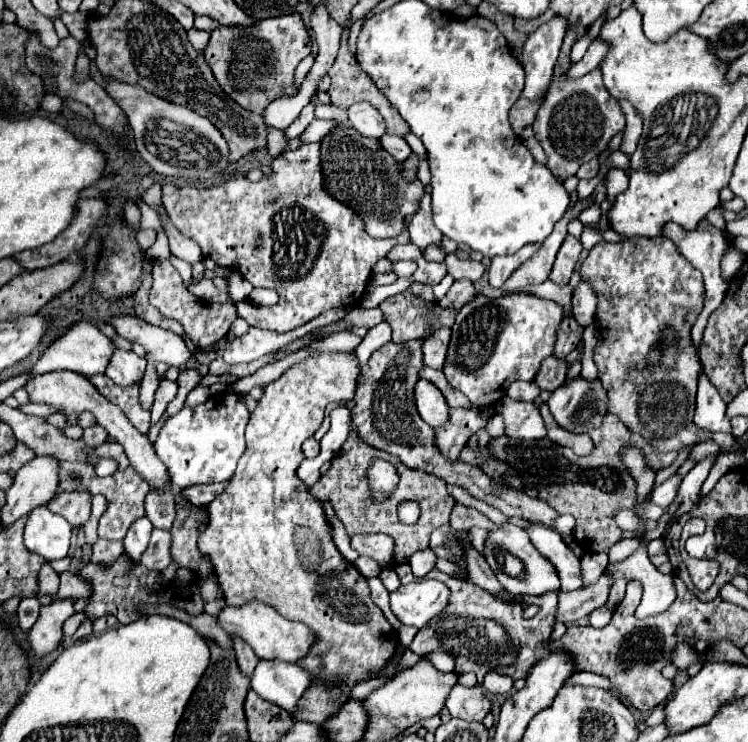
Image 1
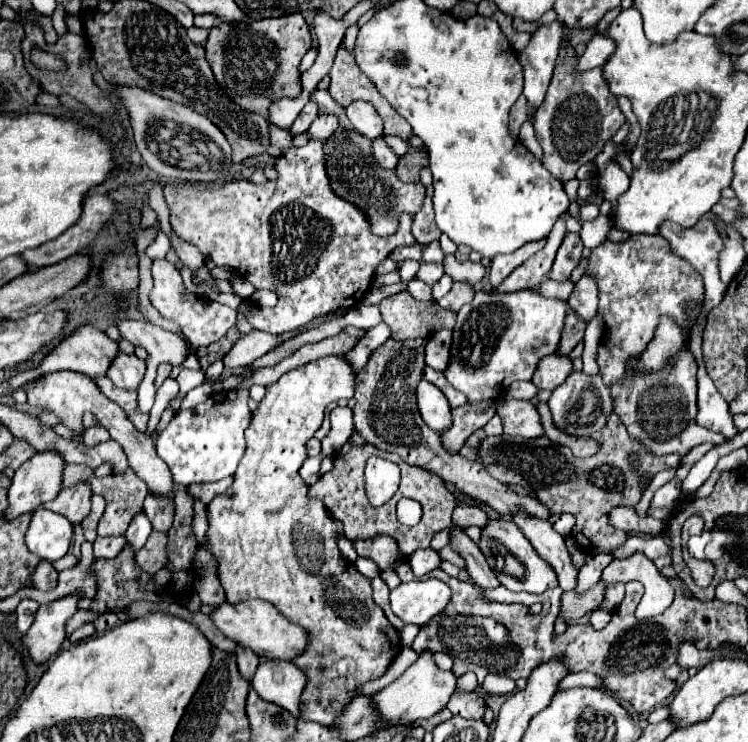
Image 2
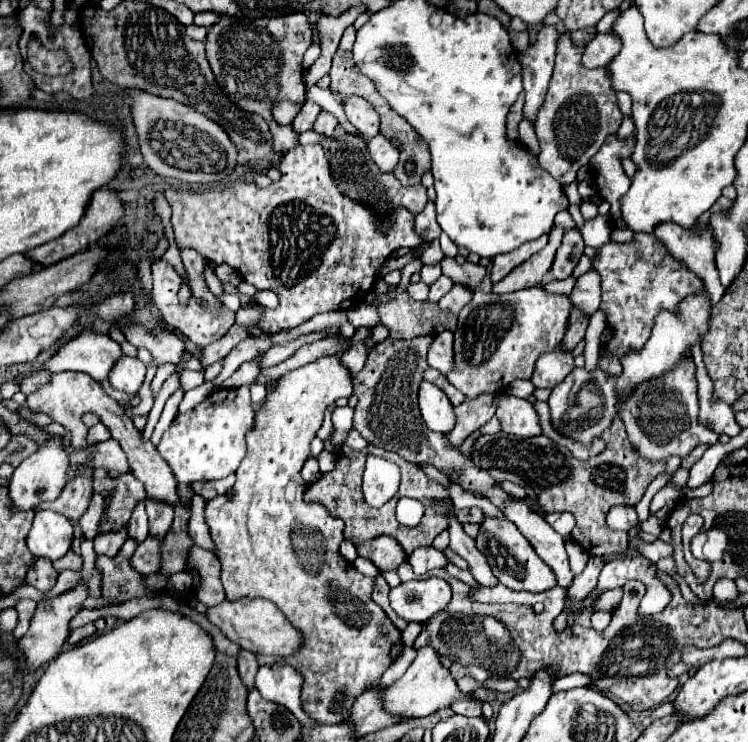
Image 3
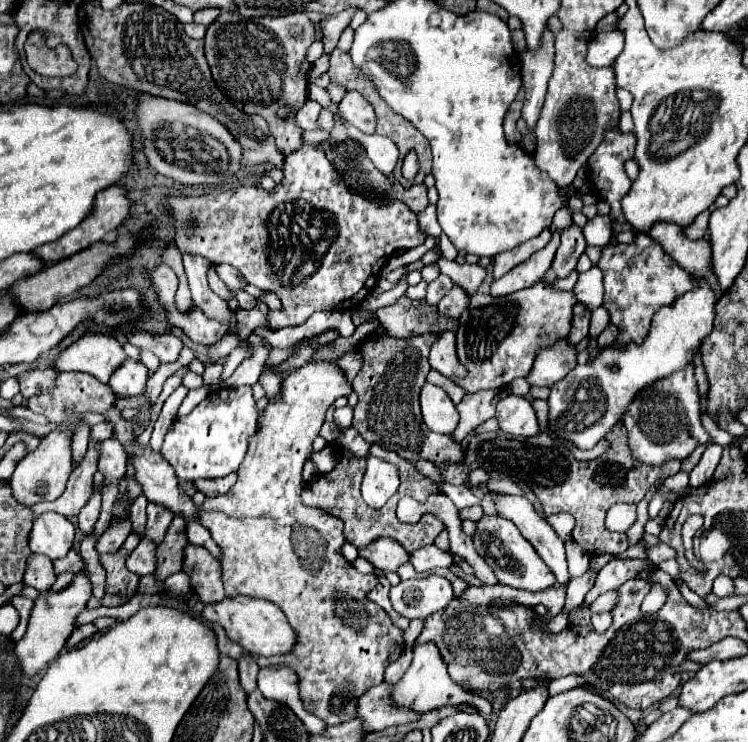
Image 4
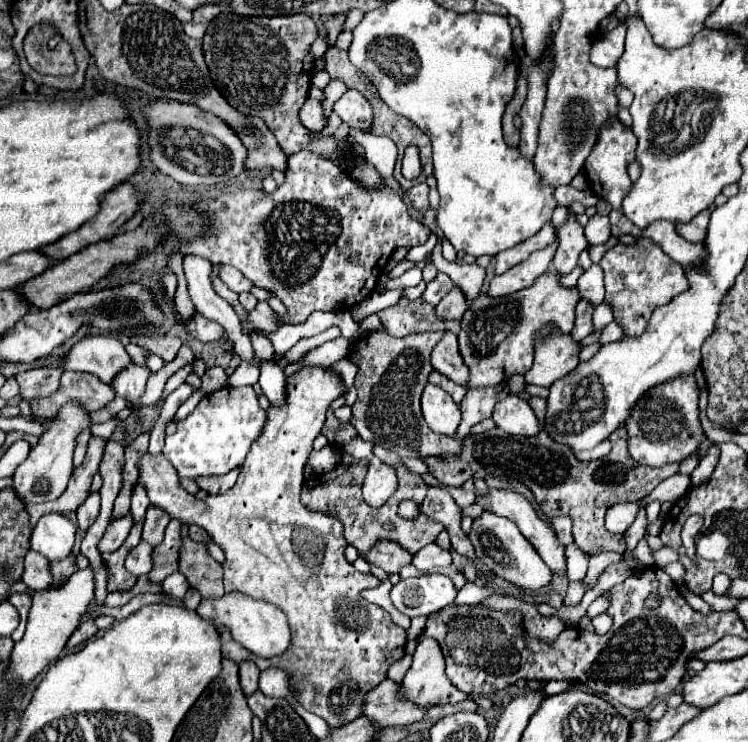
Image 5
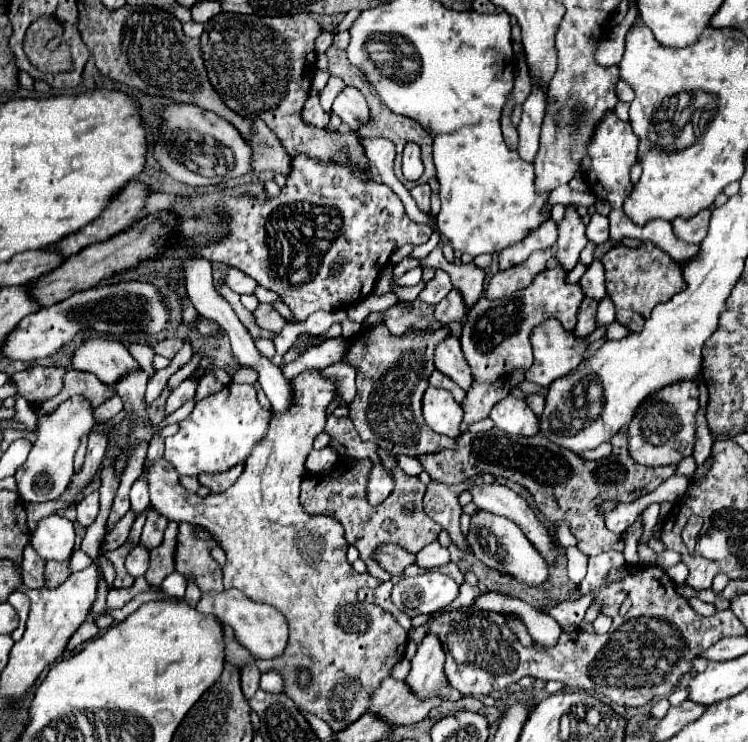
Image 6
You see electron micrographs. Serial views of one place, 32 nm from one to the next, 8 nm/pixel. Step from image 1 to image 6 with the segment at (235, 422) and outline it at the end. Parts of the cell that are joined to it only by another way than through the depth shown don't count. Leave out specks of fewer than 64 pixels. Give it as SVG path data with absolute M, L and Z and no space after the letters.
M228 384L220 392L200 400L192 414L182 420L178 432L166 438L164 458L172 462L180 476L198 476L226 472L242 464L254 444L264 438L270 412L256 400L256 390L250 384Z

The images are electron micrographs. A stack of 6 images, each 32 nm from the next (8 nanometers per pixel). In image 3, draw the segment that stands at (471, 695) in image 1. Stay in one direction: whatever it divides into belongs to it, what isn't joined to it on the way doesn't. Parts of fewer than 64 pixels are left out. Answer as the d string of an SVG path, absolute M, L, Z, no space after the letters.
M464 698L464 700L452 702L450 708L454 714L462 714L462 716L482 716L482 706L474 698Z

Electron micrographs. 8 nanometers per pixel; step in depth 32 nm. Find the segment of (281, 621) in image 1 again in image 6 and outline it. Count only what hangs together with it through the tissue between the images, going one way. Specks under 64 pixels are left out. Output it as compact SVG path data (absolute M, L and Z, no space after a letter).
M228 590L222 594L208 592L208 596L202 594L200 604L196 606L204 616L216 616L220 624L232 626L234 638L252 652L254 658L276 658L284 652L288 644L288 624L286 618L270 604L254 602L248 596L244 596L240 590Z

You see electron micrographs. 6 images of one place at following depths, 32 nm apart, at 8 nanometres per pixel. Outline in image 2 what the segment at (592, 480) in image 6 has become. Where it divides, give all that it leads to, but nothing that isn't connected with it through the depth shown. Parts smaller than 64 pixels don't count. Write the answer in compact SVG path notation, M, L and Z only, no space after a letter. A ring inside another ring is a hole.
M610 414L606 426L594 432L594 440L600 442L600 450L596 454L588 458L574 458L570 448L558 446L550 442L546 436L536 440L516 440L508 434L488 436L480 444L480 462L484 466L498 462L508 468L516 468L518 474L536 492L536 498L540 498L542 504L546 504L553 513L570 513L576 518L572 538L584 552L608 554L612 548L620 546L626 540L626 534L622 530L610 526L610 510L624 504L638 504L642 494L640 474L656 474L664 469L677 467L680 456L669 454L660 457L648 454L640 440L632 438L626 432L624 424L616 414ZM630 454L638 456L640 474L636 474L636 470L628 464Z

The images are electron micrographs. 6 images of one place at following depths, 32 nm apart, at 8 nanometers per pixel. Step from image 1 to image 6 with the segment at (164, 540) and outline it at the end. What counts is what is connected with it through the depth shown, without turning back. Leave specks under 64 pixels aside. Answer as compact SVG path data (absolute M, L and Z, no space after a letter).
M138 544L136 548L132 548L132 552L128 554L126 558L126 570L130 576L138 578L138 576L144 576L146 570L148 570L148 562L150 562L150 552L146 546Z

